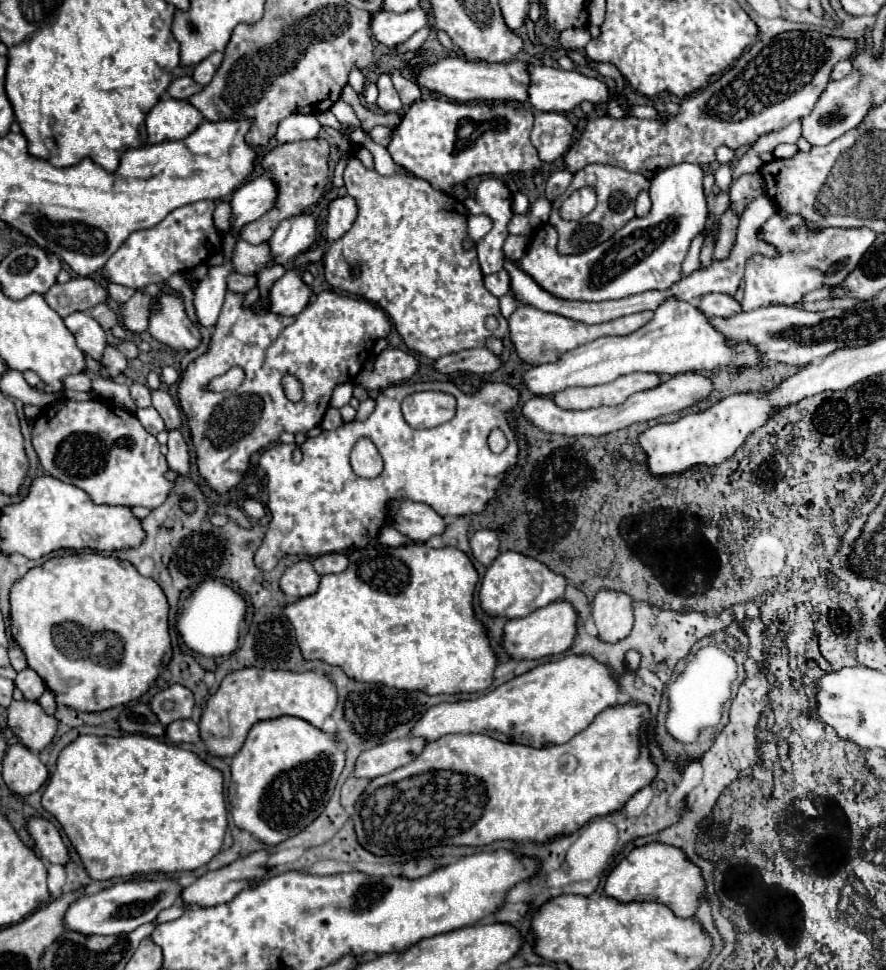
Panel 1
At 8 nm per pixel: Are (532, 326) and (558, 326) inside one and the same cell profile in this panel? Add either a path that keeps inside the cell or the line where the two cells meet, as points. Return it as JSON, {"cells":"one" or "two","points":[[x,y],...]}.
{"cells":"one","points":[[550,334]]}

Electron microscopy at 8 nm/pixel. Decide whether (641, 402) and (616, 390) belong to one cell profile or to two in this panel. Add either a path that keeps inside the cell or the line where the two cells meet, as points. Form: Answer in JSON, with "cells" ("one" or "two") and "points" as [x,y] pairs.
{"cells":"two","points":[[552,397],[552,400],[561,409],[569,411],[617,406],[624,403],[635,393],[658,387],[663,382],[663,379]]}

